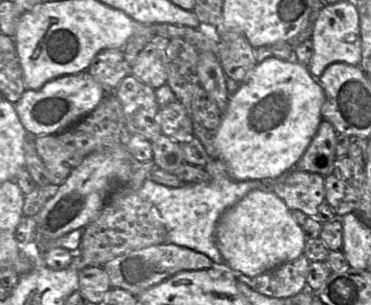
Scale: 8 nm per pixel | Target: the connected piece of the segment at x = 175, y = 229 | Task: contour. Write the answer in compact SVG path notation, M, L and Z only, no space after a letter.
M220 158L209 160L204 169L211 175L207 183L185 183L178 188L168 187L145 179L137 193L154 205L166 228L166 243L187 247L205 254L217 265L228 265L215 243L215 228L218 219L228 208L240 201L248 192L263 188L264 180L233 180Z

